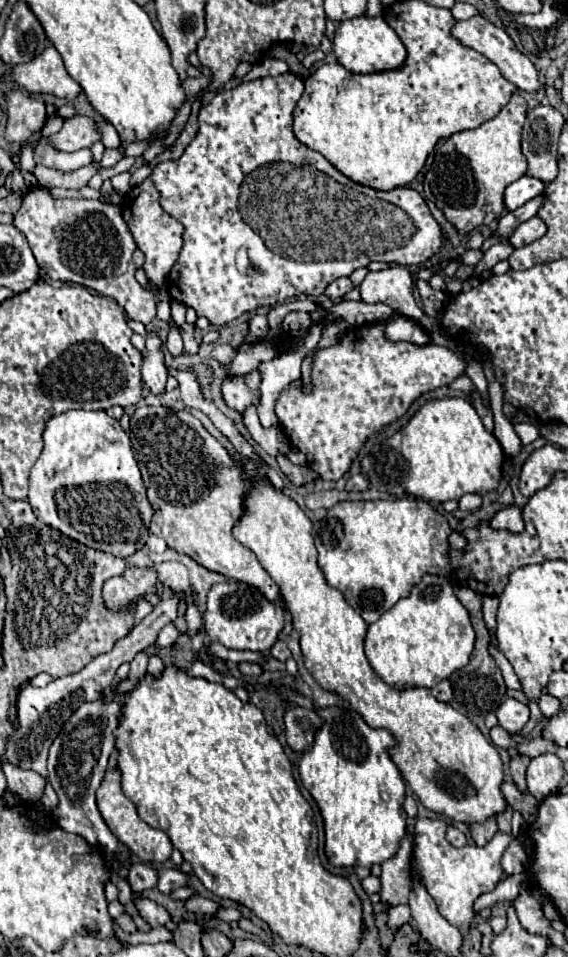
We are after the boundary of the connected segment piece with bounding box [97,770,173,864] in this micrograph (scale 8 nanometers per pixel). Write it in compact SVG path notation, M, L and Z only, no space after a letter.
M109 770L105 774L105 778L103 778L103 782L101 782L99 790L97 790L97 806L99 806L99 812L101 812L103 820L105 820L105 824L109 826L109 830L131 850L131 854L139 856L143 862L163 864L165 860L169 860L169 856L173 852L169 836L163 830L151 828L147 822L143 822L137 816L135 804L121 790L121 774L119 774L119 770Z

